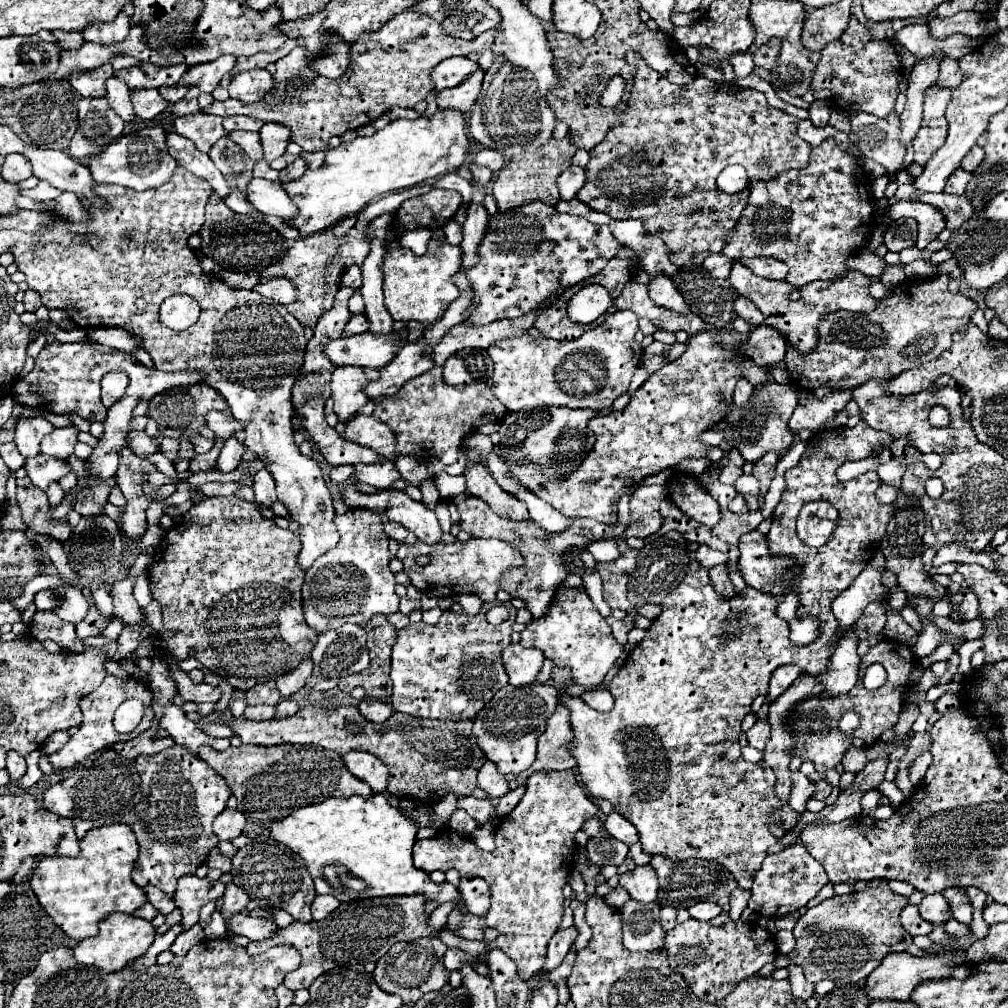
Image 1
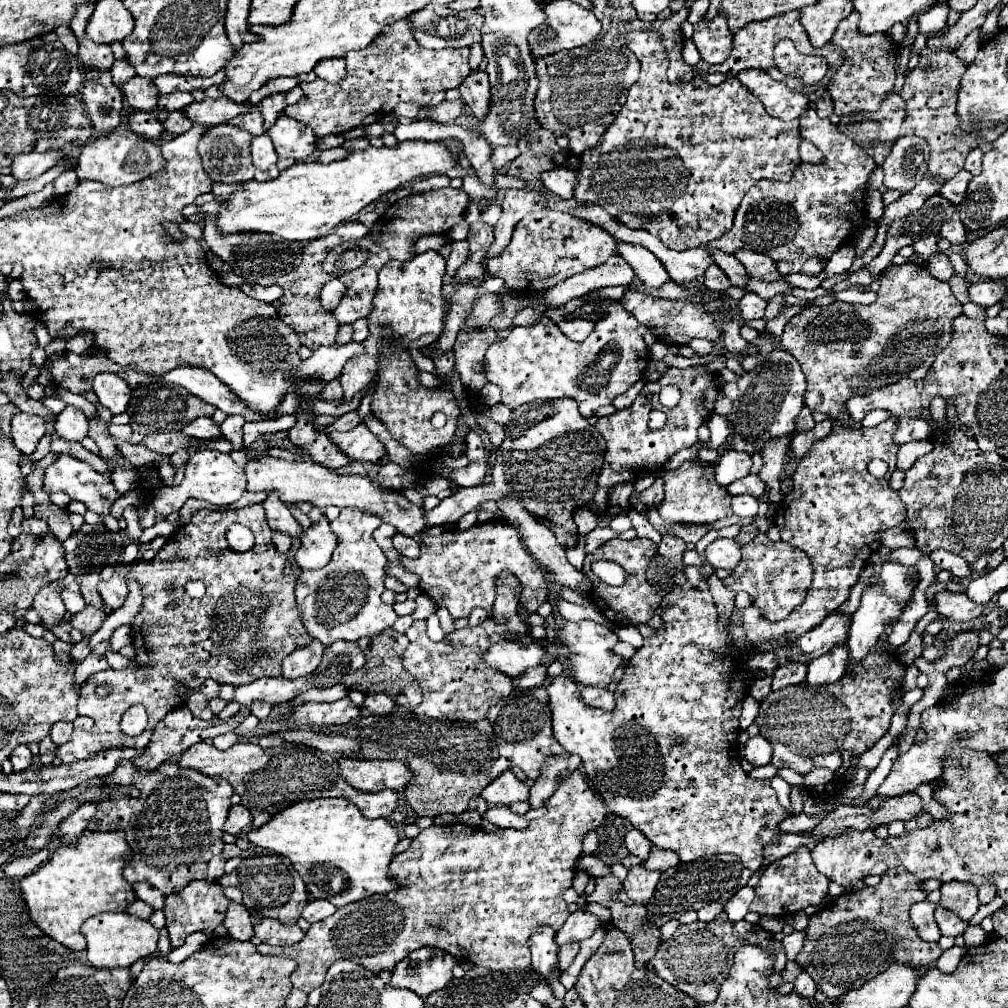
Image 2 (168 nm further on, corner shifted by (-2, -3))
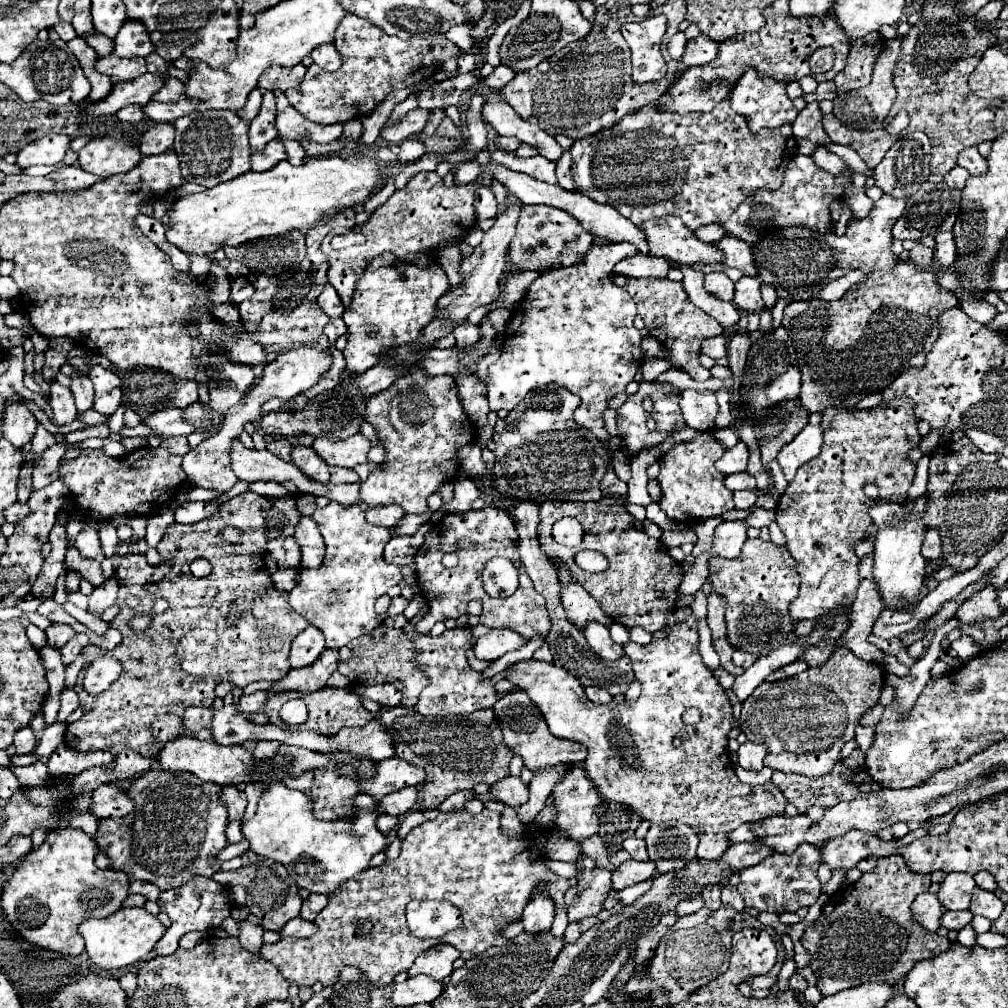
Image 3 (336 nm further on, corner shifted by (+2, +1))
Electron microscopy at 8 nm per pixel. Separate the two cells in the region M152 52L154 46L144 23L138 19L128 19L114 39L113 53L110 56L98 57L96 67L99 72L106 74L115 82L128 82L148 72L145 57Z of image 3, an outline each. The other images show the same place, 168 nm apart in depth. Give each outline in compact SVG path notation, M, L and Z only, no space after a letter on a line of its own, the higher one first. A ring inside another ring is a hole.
M128 19L114 39L114 51L118 58L143 58L154 52L152 39L138 19Z
M113 51L110 56L98 57L96 67L115 82L128 82L148 72L145 62L143 58L118 58Z

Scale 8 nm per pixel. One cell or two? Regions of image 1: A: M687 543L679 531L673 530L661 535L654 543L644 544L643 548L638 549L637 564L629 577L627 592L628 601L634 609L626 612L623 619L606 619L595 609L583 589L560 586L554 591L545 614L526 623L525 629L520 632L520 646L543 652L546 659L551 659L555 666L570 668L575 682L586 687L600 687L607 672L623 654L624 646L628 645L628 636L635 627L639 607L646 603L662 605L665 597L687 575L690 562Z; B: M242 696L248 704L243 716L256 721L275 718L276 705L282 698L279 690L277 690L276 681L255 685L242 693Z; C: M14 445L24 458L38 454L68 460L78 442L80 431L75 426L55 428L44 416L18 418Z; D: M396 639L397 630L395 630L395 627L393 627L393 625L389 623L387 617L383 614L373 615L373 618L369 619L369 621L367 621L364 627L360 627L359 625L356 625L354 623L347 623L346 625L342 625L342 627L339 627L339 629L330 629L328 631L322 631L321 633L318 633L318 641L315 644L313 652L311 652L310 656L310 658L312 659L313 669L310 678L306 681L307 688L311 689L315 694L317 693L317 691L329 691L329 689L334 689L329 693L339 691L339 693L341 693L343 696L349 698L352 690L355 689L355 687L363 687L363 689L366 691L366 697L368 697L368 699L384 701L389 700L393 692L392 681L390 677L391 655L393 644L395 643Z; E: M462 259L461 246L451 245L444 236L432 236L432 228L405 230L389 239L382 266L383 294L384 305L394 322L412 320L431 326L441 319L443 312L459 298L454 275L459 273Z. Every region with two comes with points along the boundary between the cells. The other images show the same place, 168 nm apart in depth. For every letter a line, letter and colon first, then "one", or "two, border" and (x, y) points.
A: two, border (608, 619), (607, 624), (610, 627), (612, 636), (623, 646)
B: two, border (248, 705), (263, 703), (275, 706)
C: two, border (56, 428), (40, 442), (40, 453)
D: two, border (364, 627), (368, 664), (362, 670), (344, 676), (337, 684), (337, 690)
E: two, border (431, 235), (425, 251), (420, 255), (401, 245), (394, 237)

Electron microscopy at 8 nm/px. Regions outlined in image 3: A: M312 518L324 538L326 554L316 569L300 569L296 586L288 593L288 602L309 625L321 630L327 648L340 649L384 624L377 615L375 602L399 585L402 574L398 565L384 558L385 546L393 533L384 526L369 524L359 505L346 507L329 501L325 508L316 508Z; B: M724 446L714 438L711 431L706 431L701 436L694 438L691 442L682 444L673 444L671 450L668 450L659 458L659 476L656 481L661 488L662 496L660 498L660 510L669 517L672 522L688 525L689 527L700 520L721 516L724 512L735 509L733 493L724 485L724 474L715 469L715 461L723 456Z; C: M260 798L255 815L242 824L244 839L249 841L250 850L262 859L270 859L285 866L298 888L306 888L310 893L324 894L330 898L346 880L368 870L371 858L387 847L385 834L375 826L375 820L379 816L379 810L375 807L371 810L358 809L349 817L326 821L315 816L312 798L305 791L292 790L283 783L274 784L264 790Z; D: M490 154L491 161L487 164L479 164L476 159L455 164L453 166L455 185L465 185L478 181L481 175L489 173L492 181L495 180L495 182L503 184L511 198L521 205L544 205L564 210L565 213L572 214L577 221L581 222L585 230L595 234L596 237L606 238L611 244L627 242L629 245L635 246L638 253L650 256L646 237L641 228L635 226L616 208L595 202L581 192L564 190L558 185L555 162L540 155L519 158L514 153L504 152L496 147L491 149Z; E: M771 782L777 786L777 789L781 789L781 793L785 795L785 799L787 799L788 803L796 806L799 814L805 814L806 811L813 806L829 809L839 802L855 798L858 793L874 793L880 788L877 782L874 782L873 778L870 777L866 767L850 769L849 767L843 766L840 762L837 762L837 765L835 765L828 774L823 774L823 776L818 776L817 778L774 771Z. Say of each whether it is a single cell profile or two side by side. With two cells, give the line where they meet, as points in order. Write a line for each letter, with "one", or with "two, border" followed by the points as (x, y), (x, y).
A: one
B: one
C: one
D: two, border (491, 161), (505, 165), (515, 171), (524, 172), (536, 179), (557, 185)
E: one

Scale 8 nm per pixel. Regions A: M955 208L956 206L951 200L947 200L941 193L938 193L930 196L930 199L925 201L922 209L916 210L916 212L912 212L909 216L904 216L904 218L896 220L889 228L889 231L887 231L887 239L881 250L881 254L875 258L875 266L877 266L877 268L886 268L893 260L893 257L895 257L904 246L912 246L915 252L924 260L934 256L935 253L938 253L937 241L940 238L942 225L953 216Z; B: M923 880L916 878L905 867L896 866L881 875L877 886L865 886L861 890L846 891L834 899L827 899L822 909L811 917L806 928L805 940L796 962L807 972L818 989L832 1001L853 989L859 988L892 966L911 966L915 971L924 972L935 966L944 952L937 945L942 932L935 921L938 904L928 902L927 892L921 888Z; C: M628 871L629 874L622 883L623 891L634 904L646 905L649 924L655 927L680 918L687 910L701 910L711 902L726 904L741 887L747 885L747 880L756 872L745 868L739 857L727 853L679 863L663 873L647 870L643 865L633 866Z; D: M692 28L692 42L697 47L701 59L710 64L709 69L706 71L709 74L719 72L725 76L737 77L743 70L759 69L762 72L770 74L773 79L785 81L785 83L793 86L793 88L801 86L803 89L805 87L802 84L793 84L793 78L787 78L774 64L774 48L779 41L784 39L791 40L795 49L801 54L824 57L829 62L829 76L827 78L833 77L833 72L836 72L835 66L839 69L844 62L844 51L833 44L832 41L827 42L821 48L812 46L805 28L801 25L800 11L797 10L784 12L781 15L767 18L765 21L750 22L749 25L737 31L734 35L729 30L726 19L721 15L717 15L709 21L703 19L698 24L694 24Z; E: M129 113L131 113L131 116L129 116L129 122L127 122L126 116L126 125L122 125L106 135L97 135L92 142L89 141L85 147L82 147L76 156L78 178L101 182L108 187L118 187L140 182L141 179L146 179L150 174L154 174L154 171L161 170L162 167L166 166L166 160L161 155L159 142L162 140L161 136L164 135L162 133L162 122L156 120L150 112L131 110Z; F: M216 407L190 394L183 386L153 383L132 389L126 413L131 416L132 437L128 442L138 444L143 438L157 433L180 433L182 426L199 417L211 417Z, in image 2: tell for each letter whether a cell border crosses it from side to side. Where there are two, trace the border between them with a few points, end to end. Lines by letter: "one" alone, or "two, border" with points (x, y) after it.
A: two, border (939, 235), (932, 234), (922, 237), (912, 246)
B: two, border (926, 899), (917, 901), (909, 909), (909, 918), (912, 926), (924, 941), (936, 943)
C: two, border (662, 873), (659, 876), (657, 886), (646, 904)
D: two, border (734, 35), (728, 57), (720, 64), (710, 65)
E: two, border (126, 125), (140, 135), (158, 141)
F: one

